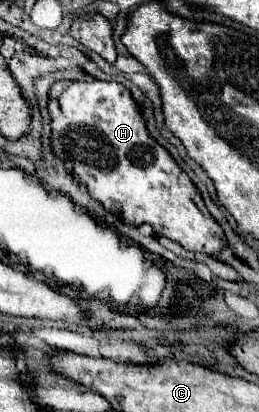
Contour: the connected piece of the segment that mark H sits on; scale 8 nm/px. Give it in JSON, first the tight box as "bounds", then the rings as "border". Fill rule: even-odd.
{"bounds":[48,80,228,256],"border":[[[60,80],[50,90],[48,108],[52,116],[54,154],[68,162],[68,168],[74,174],[74,178],[86,184],[90,196],[102,202],[106,210],[118,214],[132,226],[140,226],[146,222],[154,228],[156,236],[166,236],[192,252],[204,252],[208,256],[214,256],[220,250],[228,248],[224,230],[208,212],[200,190],[194,186],[188,174],[182,174],[182,168],[168,154],[168,150],[162,148],[154,138],[150,138],[146,120],[142,116],[142,108],[134,102],[130,90],[124,84],[100,80]]]}

